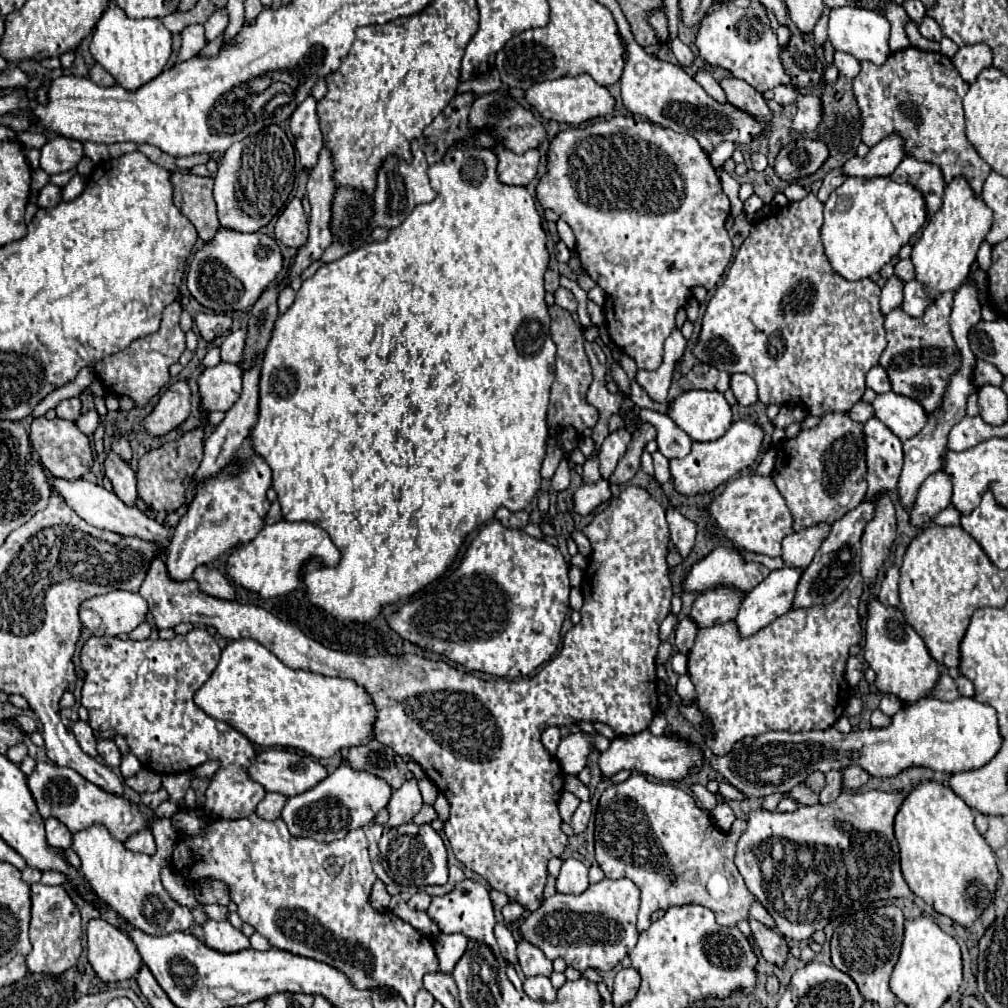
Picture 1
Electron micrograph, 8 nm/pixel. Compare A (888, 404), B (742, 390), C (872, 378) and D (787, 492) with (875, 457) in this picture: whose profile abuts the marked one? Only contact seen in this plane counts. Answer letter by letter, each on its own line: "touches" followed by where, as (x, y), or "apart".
A: touches (888, 428)
B: apart
C: apart
D: touches (865, 461)

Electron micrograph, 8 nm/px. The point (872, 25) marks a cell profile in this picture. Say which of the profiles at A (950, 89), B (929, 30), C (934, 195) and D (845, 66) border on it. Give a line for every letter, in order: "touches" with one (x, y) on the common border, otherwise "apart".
A: touches (874, 62)
B: apart
C: apart
D: touches (849, 54)

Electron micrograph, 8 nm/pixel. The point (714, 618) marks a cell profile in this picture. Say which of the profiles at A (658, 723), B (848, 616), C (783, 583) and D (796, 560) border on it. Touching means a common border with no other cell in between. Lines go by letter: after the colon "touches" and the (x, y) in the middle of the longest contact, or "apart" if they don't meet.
A: apart
B: touches (716, 624)
C: touches (738, 607)
D: apart

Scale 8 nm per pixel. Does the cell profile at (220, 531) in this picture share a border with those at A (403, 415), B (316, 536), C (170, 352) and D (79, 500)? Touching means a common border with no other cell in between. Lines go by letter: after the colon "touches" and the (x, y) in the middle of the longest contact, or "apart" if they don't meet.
A: touches (267, 464)
B: touches (248, 540)
C: apart
D: touches (168, 544)

